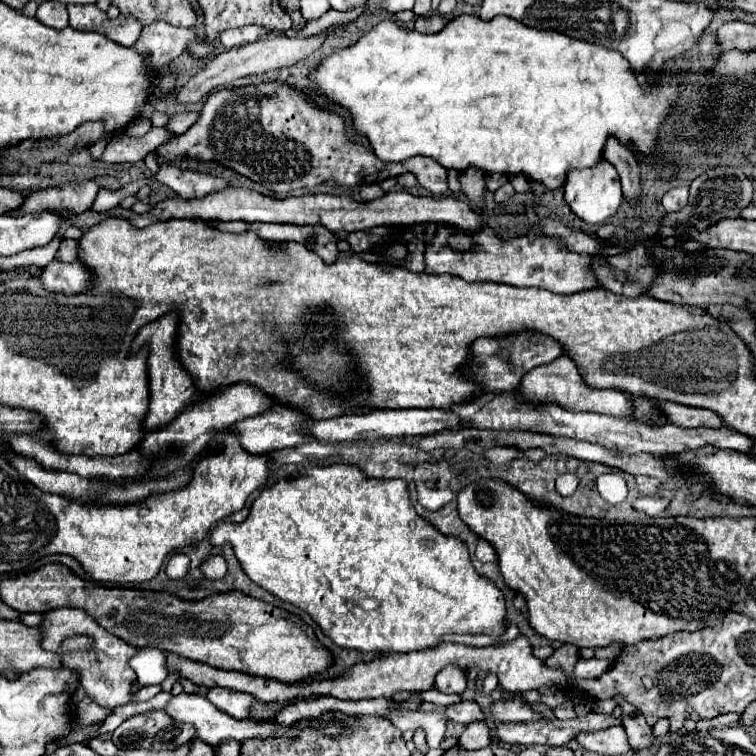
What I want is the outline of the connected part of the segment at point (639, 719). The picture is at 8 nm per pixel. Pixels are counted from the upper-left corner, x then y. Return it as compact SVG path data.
M623 702L621 708L623 708L623 728L627 730L631 748L633 750L645 750L645 748L655 746L657 738L653 734L653 728L645 722L643 714L629 702Z

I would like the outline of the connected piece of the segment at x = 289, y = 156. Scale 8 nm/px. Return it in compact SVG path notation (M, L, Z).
M283 80L261 82L257 86L223 88L223 90L213 92L207 98L195 126L191 126L185 134L177 136L175 140L161 144L157 148L157 152L163 158L167 156L167 160L173 160L177 156L183 158L187 154L193 158L199 158L199 160L215 160L215 162L225 164L225 166L233 168L235 172L251 178L253 182L263 184L265 188L269 188L271 192L277 192L277 194L293 192L299 188L313 188L327 180L333 180L341 186L377 184L381 180L387 180L387 178L393 178L393 176L399 176L405 172L415 174L419 184L437 196L447 190L447 170L437 160L427 158L427 156L413 156L403 162L379 160L373 150L349 140L349 136L345 132L345 120L339 114L335 114L327 108L321 108L303 90L291 86Z

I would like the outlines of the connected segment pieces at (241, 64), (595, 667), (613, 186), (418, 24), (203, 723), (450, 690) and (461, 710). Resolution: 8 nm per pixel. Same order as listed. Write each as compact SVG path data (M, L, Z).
M277 36L273 40L261 40L261 42L253 42L241 48L231 48L227 52L217 54L201 72L197 72L185 86L177 88L177 92L173 94L177 104L191 104L191 102L199 102L201 98L205 98L209 92L213 92L215 88L227 86L231 84L235 78L247 76L247 74L263 74L267 70L277 70L283 66L291 66L297 64L299 60L307 58L315 48L319 48L319 44L323 42L323 36L309 36L303 40L293 40L287 36Z
M579 658L573 666L573 676L575 678L599 678L603 672L609 670L609 660L597 660L597 658L591 658L591 660L585 660L585 658Z
M601 158L599 164L595 164L595 168L593 166L583 168L583 170L569 168L563 192L565 192L563 196L565 196L565 202L569 204L569 208L581 220L585 220L589 224L603 224L607 218L611 218L619 210L619 204L623 200L617 168L613 164L609 164L609 160L605 160L605 158Z
M433 14L431 16L419 16L415 18L415 30L417 32L423 32L423 34L435 34L439 32L449 20L433 20Z
M181 692L177 696L171 696L165 712L177 720L177 722L187 722L187 724L193 724L195 730L197 730L197 736L211 744L211 746L217 746L221 744L223 740L245 740L245 738L267 738L267 736L295 736L295 730L293 726L279 726L279 724L271 724L271 722L257 722L257 720L235 720L223 712L219 712L217 708L213 708L203 696L199 694L187 694L187 692Z
M443 668L435 678L435 688L445 694L461 694L465 690L467 678L461 668Z
M461 700L459 704L443 706L443 716L447 720L461 722L461 724L471 724L475 720L483 720L481 706L477 702L473 702L473 700Z

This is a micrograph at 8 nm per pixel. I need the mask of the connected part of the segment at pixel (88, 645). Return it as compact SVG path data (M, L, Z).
M69 636L63 640L63 650L65 652L75 652L75 650L91 650L93 648L93 640L91 636Z

